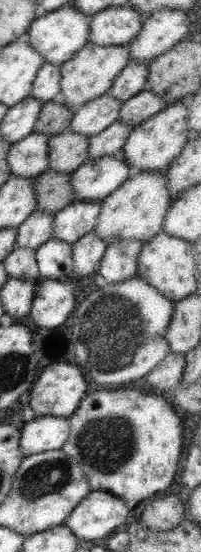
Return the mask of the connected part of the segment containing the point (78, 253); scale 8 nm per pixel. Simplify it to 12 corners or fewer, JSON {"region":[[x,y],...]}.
{"region":[[93,231],[71,248],[74,274],[92,274],[106,246]]}

